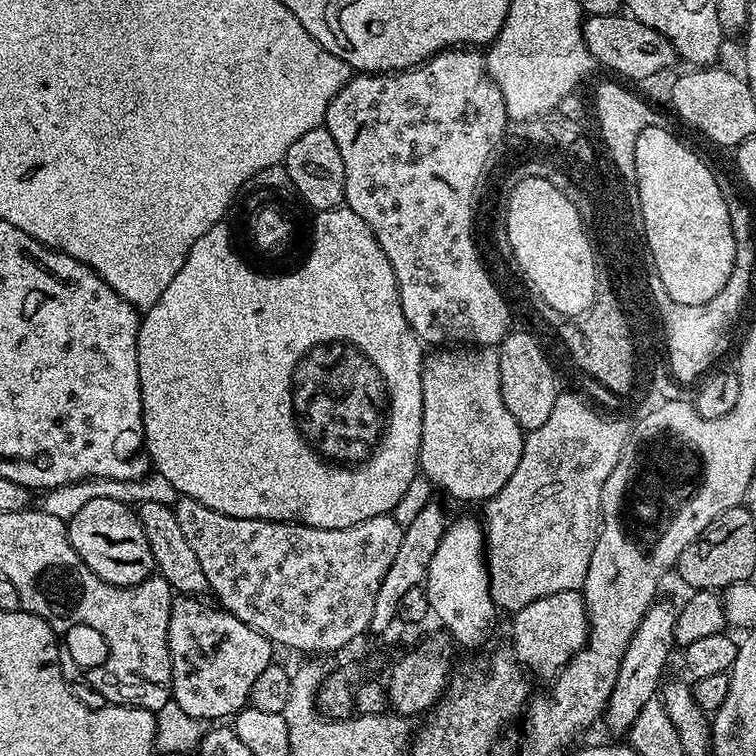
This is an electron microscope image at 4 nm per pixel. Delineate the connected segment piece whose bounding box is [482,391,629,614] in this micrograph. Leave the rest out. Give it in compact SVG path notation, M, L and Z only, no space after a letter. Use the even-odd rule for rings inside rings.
M561 391L554 402L554 410L538 430L527 433L524 437L522 446L522 458L518 458L518 470L510 474L510 482L498 490L483 505L484 516L482 515L482 527L486 537L486 563L488 565L488 589L492 595L492 601L495 602L497 609L508 611L508 614L520 612L530 602L538 602L538 598L546 598L550 594L559 592L574 592L583 589L586 582L586 570L590 570L590 554L594 554L594 546L598 542L600 533L600 503L602 502L602 486L606 478L610 478L610 470L618 466L618 458L624 449L624 441L628 439L629 429L624 428L620 420L607 420L604 416L599 416L592 408L587 408L582 401L570 393Z

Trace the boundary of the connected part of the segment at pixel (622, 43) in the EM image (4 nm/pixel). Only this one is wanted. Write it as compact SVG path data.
M617 14L614 16L588 16L584 20L584 41L590 50L593 61L597 65L605 64L608 68L613 68L620 76L625 76L628 80L648 80L651 76L656 76L659 72L664 72L672 63L677 63L678 57L672 43L658 30L638 22L630 14Z

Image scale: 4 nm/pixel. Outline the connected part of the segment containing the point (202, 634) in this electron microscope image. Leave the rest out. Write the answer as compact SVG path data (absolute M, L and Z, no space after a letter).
M180 594L170 606L168 645L172 663L172 700L179 708L186 710L190 718L220 722L223 716L235 717L248 704L250 686L254 686L254 681L261 676L262 670L266 670L266 666L274 663L274 645L261 632L234 618L234 614L224 611L215 603L207 604L206 601L199 596Z

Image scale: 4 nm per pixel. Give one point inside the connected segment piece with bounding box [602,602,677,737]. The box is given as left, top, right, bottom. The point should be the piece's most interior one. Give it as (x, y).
(643, 664)

